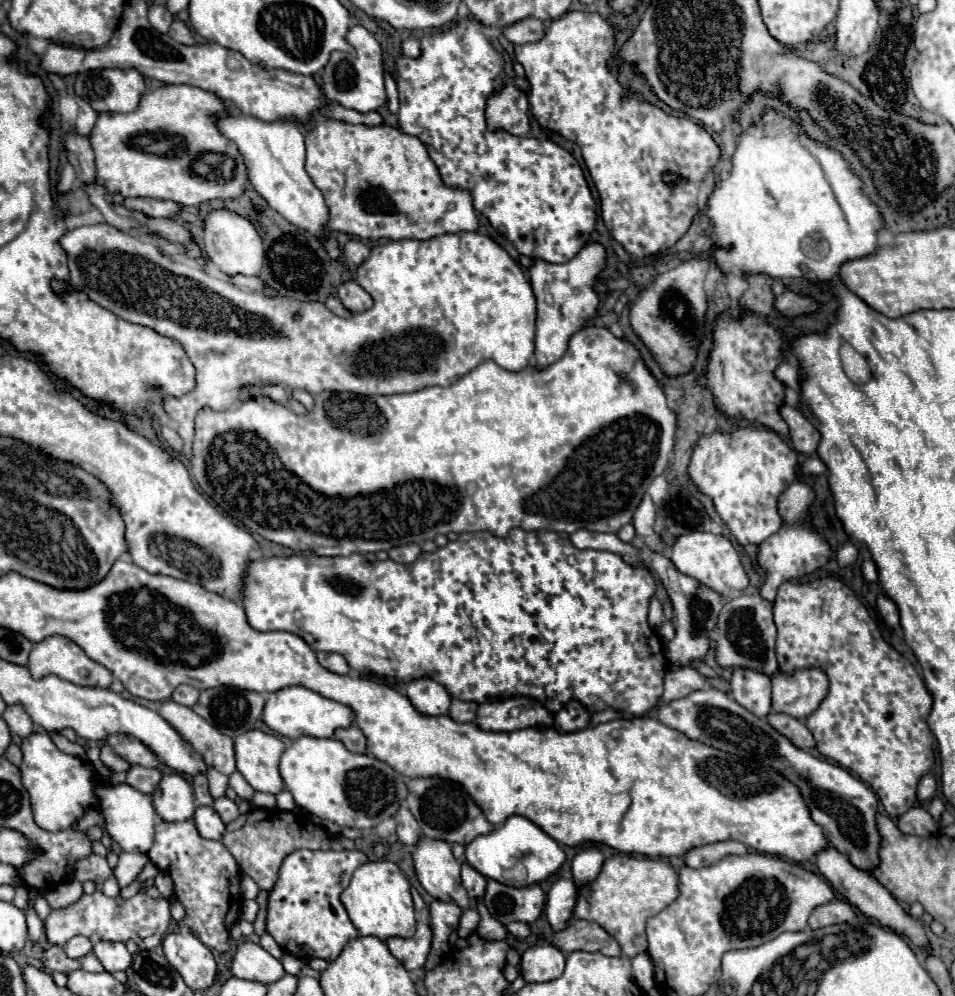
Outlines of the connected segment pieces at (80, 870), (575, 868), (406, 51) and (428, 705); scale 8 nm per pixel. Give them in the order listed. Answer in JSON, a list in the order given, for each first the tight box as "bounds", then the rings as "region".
[{"bounds":[74,854,112,884],"region":[[[90,854],[90,856],[82,858],[82,860],[78,860],[76,866],[74,866],[74,878],[78,882],[92,880],[96,884],[102,884],[110,876],[112,876],[112,868],[108,866],[106,858],[98,856],[98,854]]]},{"bounds":[572,848,604,886],"region":[[[588,848],[582,850],[580,854],[576,854],[576,858],[572,860],[572,874],[574,874],[574,884],[586,886],[588,882],[592,882],[592,878],[596,878],[596,874],[600,874],[600,866],[604,864],[604,856],[598,848]]]},{"bounds":[402,38,422,58],"region":[[[408,38],[402,42],[402,54],[408,58],[420,58],[422,50],[420,50],[420,42],[416,38]]]},{"bounds":[406,678,452,716],"region":[[[416,678],[408,682],[406,696],[418,712],[428,716],[448,714],[448,706],[452,702],[448,690],[444,690],[444,686],[440,686],[438,682],[432,682],[432,678]]]}]

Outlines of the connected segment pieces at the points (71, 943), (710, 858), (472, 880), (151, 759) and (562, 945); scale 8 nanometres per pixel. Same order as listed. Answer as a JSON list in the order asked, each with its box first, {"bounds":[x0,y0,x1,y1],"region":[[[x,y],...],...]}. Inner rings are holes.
[{"bounds":[64,936,92,958],"region":[[[76,936],[76,938],[70,938],[66,944],[64,944],[64,952],[70,956],[70,958],[84,958],[88,952],[92,952],[92,942],[84,936]]]},{"bounds":[684,840,748,868],"region":[[[726,840],[726,842],[716,842],[716,844],[708,844],[708,846],[700,846],[700,848],[690,850],[684,856],[684,862],[690,868],[704,868],[704,866],[712,866],[712,864],[720,862],[720,858],[744,856],[744,854],[748,854],[748,848],[742,842]]]},{"bounds":[462,862,486,898],"region":[[[462,862],[462,884],[470,898],[478,898],[486,890],[486,878],[478,870],[474,870],[468,862]]]},{"bounds":[106,734,160,768],"region":[[[112,734],[112,736],[106,738],[106,742],[116,750],[116,754],[124,756],[130,764],[140,764],[140,766],[146,766],[146,768],[158,768],[158,764],[160,764],[158,756],[134,736]]]},{"bounds":[554,918,622,958],"region":[[[572,918],[570,926],[562,932],[554,932],[554,942],[560,950],[564,952],[574,952],[574,950],[588,950],[588,952],[602,952],[604,956],[614,956],[620,958],[622,950],[620,944],[596,922]]]}]

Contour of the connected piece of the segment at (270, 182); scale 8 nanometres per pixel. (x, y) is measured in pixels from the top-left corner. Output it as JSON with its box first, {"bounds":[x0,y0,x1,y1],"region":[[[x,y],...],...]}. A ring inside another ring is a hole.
{"bounds":[218,112,342,260],"region":[[[234,112],[228,116],[220,114],[218,128],[226,138],[236,142],[236,146],[238,146],[238,150],[244,156],[244,162],[248,166],[248,180],[254,186],[254,190],[268,202],[268,206],[274,208],[276,212],[280,212],[290,224],[324,240],[324,248],[332,260],[342,258],[338,240],[334,236],[330,236],[330,230],[326,228],[328,226],[328,206],[324,202],[324,196],[320,194],[320,190],[316,190],[312,178],[308,178],[308,172],[304,170],[304,136],[300,134],[296,122],[280,122],[280,120],[278,122],[264,122],[264,120],[258,120],[254,116],[244,116],[240,112]]]}

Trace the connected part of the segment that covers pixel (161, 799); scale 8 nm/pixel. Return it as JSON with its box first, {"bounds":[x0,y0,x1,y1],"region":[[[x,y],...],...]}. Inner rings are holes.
{"bounds":[152,774,196,822],"region":[[[168,774],[160,780],[158,790],[152,794],[156,812],[166,822],[190,820],[196,812],[196,798],[192,798],[192,786],[180,774]]]}

